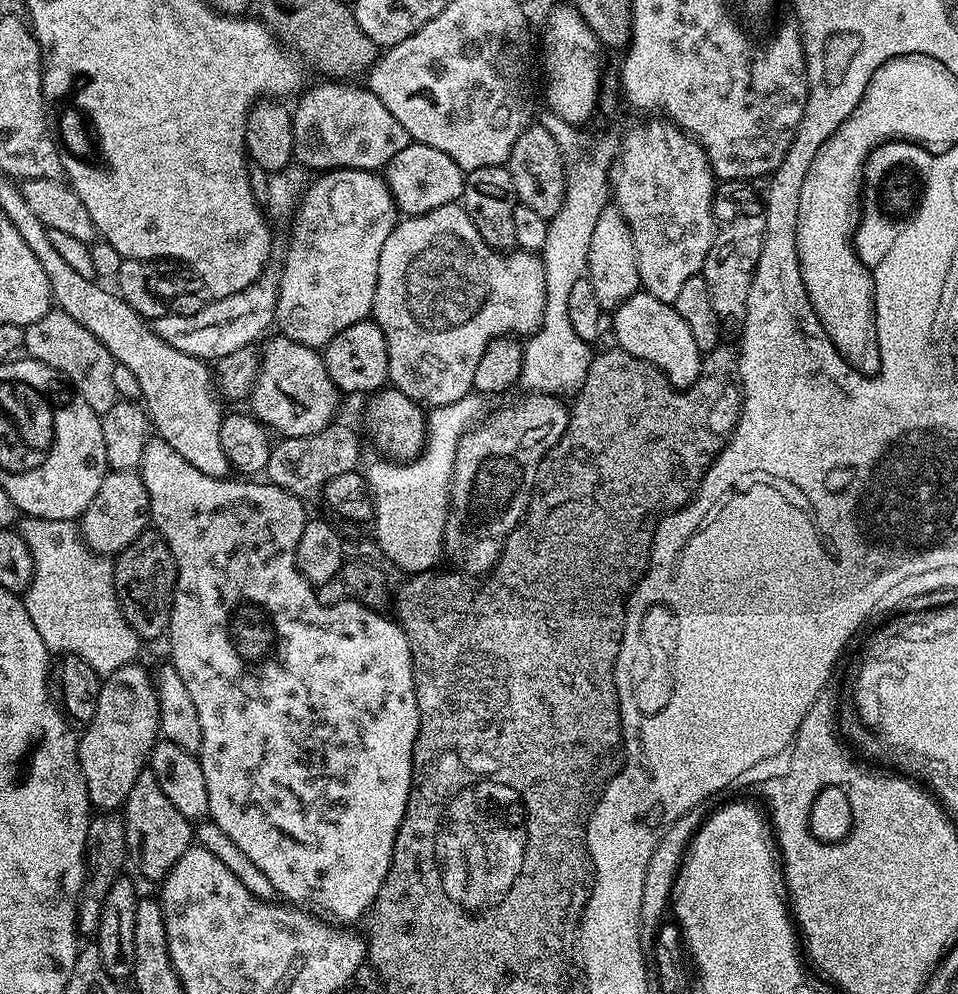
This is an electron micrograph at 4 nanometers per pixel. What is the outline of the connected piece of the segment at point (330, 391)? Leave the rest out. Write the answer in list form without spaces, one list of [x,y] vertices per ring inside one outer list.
[[[279,334],[273,336],[273,340],[268,345],[263,345],[260,353],[258,378],[254,382],[250,397],[251,415],[255,416],[265,428],[273,433],[280,432],[276,434],[284,438],[318,434],[337,419],[336,407],[340,404],[342,393],[339,388],[334,386],[334,382],[330,382],[330,374],[326,374],[324,357],[317,349],[302,346],[298,342]]]

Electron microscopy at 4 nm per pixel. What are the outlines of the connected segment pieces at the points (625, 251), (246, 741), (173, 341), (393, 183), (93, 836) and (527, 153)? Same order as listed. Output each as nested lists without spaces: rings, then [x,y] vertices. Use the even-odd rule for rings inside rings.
[[[614,206],[604,208],[598,222],[594,222],[594,235],[590,237],[586,275],[588,281],[594,286],[598,306],[606,314],[611,313],[622,302],[629,300],[640,288],[634,234],[630,234],[630,226],[626,222],[626,218],[622,218],[622,214]]]
[[[159,438],[149,439],[146,450],[142,450],[142,458],[140,459],[138,471],[142,482],[146,486],[146,494],[150,498],[148,515],[150,517],[151,527],[159,532],[162,539],[164,539],[176,563],[176,589],[172,595],[172,613],[170,614],[170,622],[168,623],[166,641],[168,640],[168,648],[172,651],[170,662],[178,670],[178,675],[182,678],[182,683],[186,686],[186,690],[190,694],[190,698],[194,702],[194,707],[198,710],[198,722],[202,726],[202,746],[198,753],[198,759],[202,766],[202,774],[206,777],[208,816],[211,823],[218,825],[226,834],[226,838],[230,838],[230,842],[234,842],[234,846],[238,846],[238,850],[242,850],[242,854],[246,854],[246,858],[250,858],[250,862],[254,862],[254,866],[258,866],[258,870],[262,870],[262,874],[266,874],[266,878],[270,878],[270,883],[274,886],[277,897],[283,898],[292,906],[307,906],[313,913],[319,914],[321,917],[327,918],[337,925],[351,925],[353,923],[351,920],[358,919],[363,912],[365,915],[371,909],[372,903],[376,900],[378,890],[386,878],[386,870],[390,870],[398,826],[404,817],[406,802],[408,801],[408,791],[412,785],[412,751],[414,750],[414,742],[416,741],[418,726],[420,725],[420,711],[418,710],[418,702],[416,701],[414,674],[412,673],[412,655],[410,654],[410,646],[406,642],[406,634],[400,629],[400,625],[395,619],[387,620],[383,616],[385,614],[383,611],[367,608],[366,605],[359,604],[357,600],[340,598],[332,602],[336,604],[323,604],[316,597],[317,589],[311,581],[303,576],[298,565],[296,565],[298,542],[299,538],[302,537],[303,526],[306,521],[306,514],[304,514],[306,504],[299,496],[290,494],[271,482],[255,484],[257,481],[252,478],[236,478],[240,480],[232,480],[233,478],[221,478],[219,476],[202,474],[202,470],[197,470],[194,466],[190,466],[190,462],[186,462],[186,458],[182,458],[182,454],[178,454],[178,450],[174,450],[174,446],[170,446],[165,440]]]
[[[269,263],[264,273],[246,290],[209,299],[204,308],[198,310],[198,314],[174,314],[169,311],[162,318],[151,321],[151,326],[158,338],[166,342],[166,346],[174,346],[174,350],[182,350],[182,354],[190,354],[205,362],[226,358],[226,354],[234,354],[234,350],[242,350],[246,346],[256,344],[259,336],[268,327],[273,327],[276,299],[280,289],[280,270],[279,263]]]
[[[409,142],[406,150],[394,154],[382,175],[396,199],[397,209],[404,216],[421,216],[430,210],[438,210],[438,206],[457,203],[464,194],[466,173],[460,169],[458,162],[454,162],[454,158],[450,158],[450,154],[434,150],[434,146]]]
[[[96,814],[89,819],[84,833],[84,883],[79,885],[76,902],[76,926],[79,935],[84,938],[95,937],[98,922],[102,918],[102,906],[106,902],[106,894],[110,894],[110,886],[121,879],[124,860],[129,859],[126,846],[126,830],[123,819],[116,814]]]
[[[538,122],[529,124],[526,130],[522,130],[522,134],[518,134],[518,142],[514,142],[514,150],[510,150],[506,167],[514,182],[519,203],[530,206],[530,210],[549,218],[558,214],[564,201],[566,157],[550,130],[546,130]]]

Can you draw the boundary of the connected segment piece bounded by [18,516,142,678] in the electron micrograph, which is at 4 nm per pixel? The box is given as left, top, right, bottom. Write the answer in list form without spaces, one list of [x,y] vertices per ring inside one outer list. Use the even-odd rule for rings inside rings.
[[[30,516],[19,521],[18,531],[34,558],[34,578],[23,593],[22,603],[45,649],[82,658],[102,678],[133,663],[139,657],[136,655],[142,641],[118,606],[113,561],[93,552],[71,520],[39,520]]]

